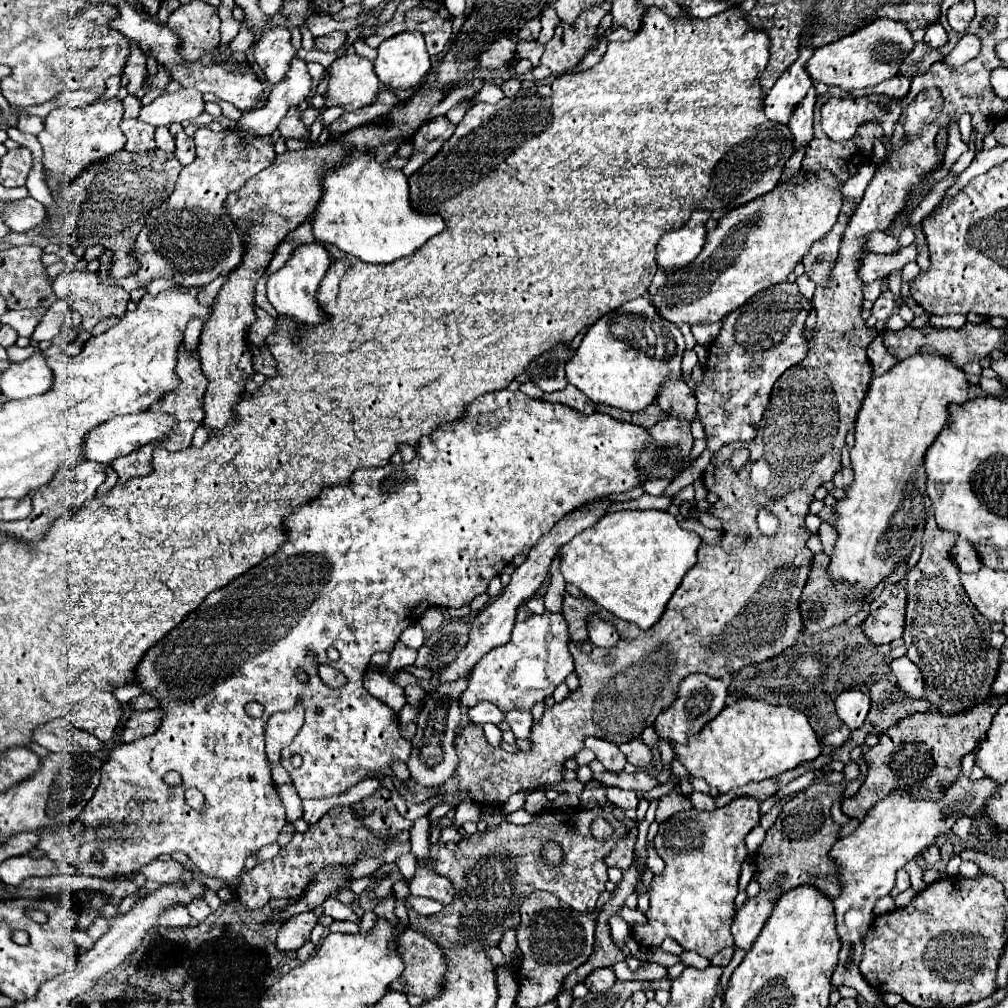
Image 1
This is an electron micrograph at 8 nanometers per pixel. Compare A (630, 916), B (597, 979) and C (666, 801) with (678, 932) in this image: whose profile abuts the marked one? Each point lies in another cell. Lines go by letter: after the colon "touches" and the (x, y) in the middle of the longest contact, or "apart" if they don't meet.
A: touches (642, 923)
B: apart
C: touches (676, 813)

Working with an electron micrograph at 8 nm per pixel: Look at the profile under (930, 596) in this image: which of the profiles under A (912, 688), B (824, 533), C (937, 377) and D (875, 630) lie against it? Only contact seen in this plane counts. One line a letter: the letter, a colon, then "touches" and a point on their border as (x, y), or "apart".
A: touches (919, 671)
B: apart
C: touches (924, 527)
D: touches (904, 609)

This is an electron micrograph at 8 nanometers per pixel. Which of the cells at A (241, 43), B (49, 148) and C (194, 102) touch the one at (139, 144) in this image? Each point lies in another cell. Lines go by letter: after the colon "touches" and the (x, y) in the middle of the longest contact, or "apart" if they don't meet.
A: apart
B: touches (123, 133)
C: touches (145, 122)

